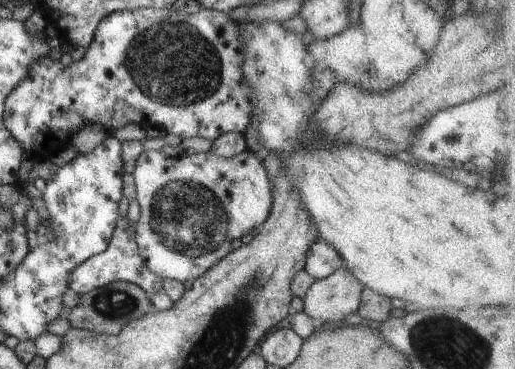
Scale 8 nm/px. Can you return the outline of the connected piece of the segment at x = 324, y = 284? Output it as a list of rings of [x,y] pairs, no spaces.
[[[345,267],[336,269],[326,278],[316,280],[303,298],[303,313],[316,321],[319,327],[332,327],[344,324],[348,315],[356,314],[364,287]]]

